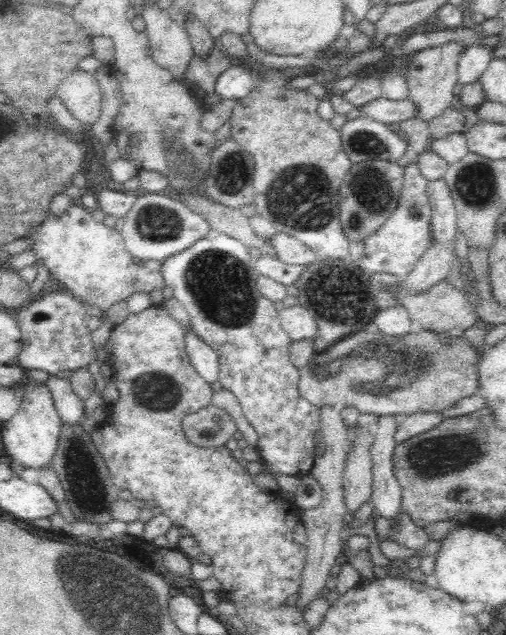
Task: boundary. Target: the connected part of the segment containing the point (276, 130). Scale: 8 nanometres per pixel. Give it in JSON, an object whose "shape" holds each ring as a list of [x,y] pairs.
{"shape":[[[274,68],[269,69],[260,80],[255,80],[254,90],[239,99],[232,111],[229,118],[232,131],[229,138],[234,139],[254,157],[253,189],[257,214],[269,220],[277,232],[293,236],[320,258],[344,258],[346,250],[350,249],[340,226],[338,190],[352,162],[342,148],[339,130],[334,129],[330,121],[320,118],[316,111],[322,98],[306,94],[300,88],[286,90],[286,83],[289,81],[290,76],[284,70]]]}

